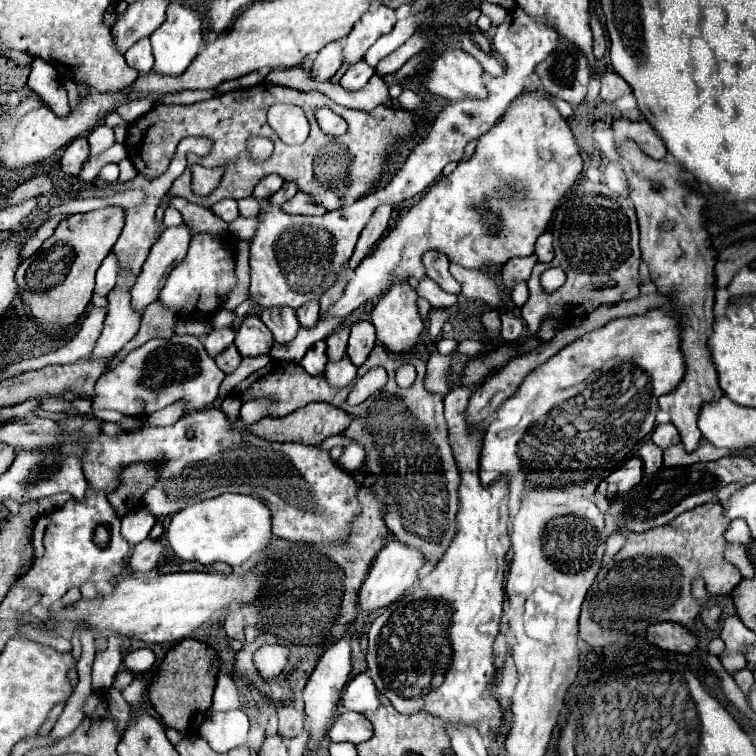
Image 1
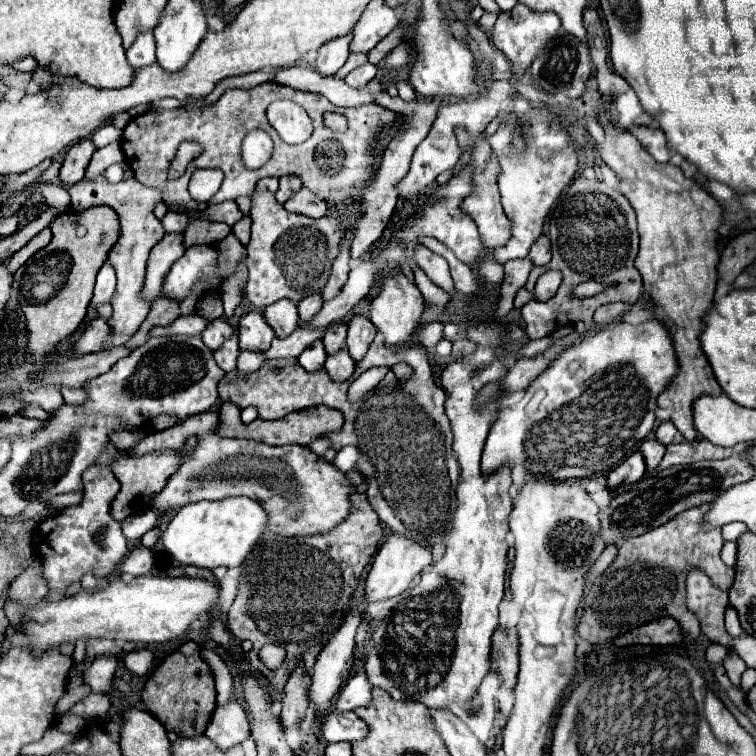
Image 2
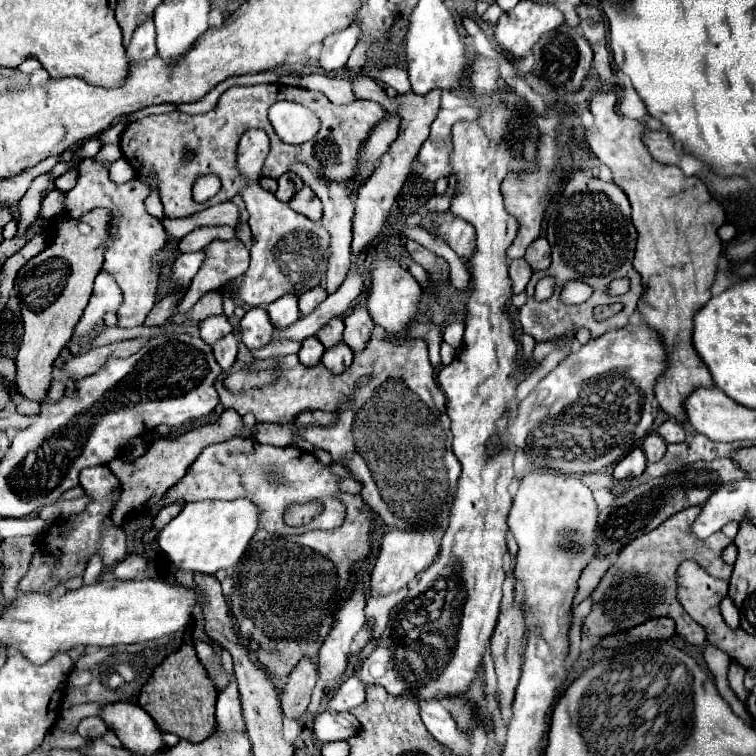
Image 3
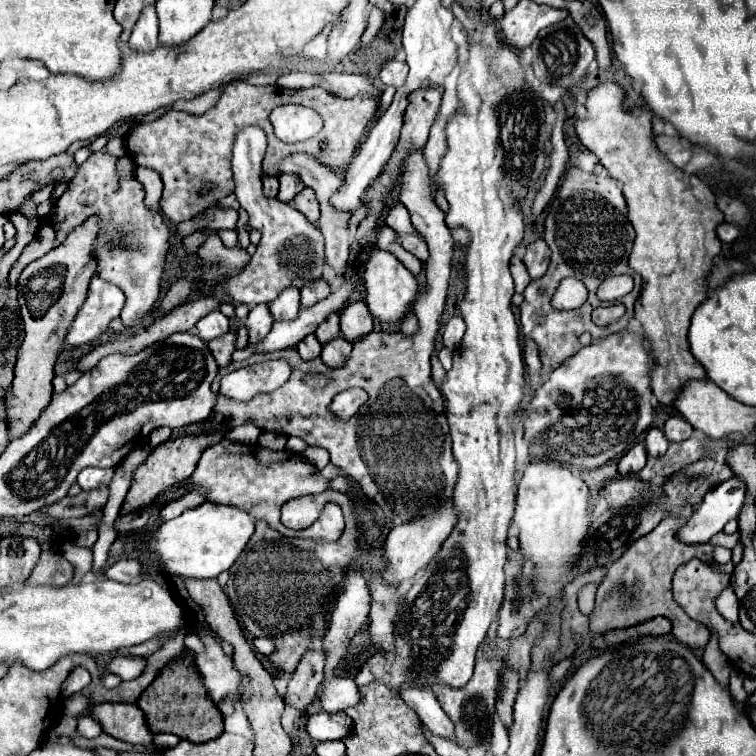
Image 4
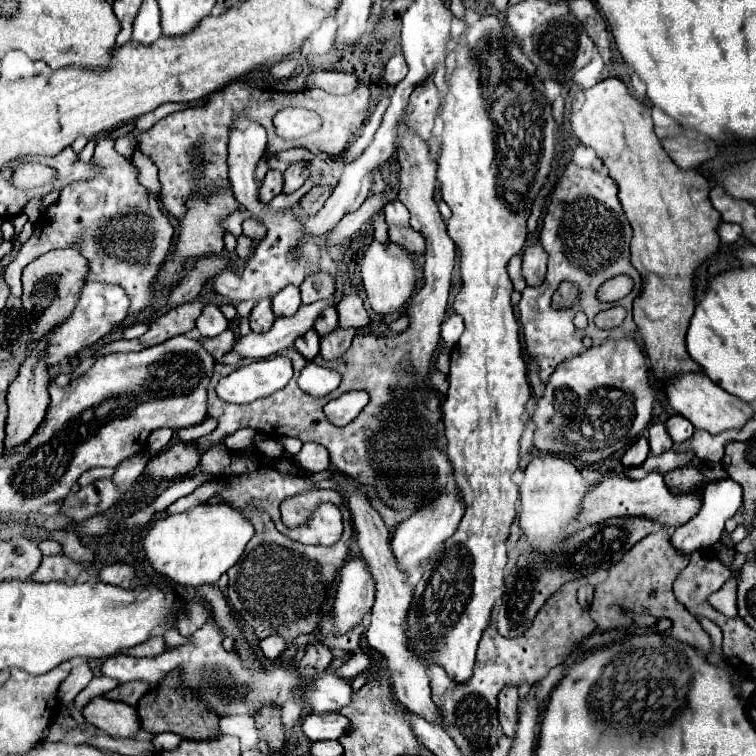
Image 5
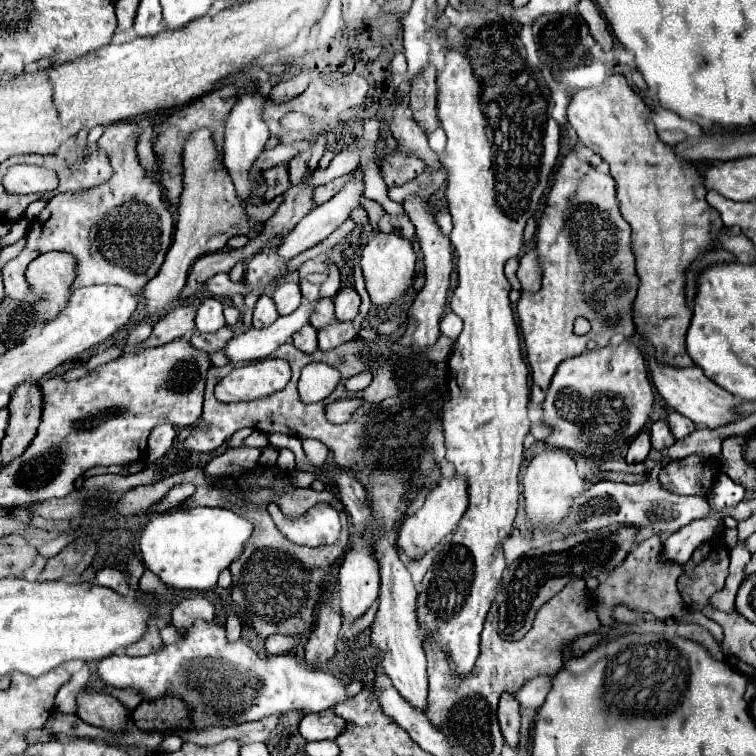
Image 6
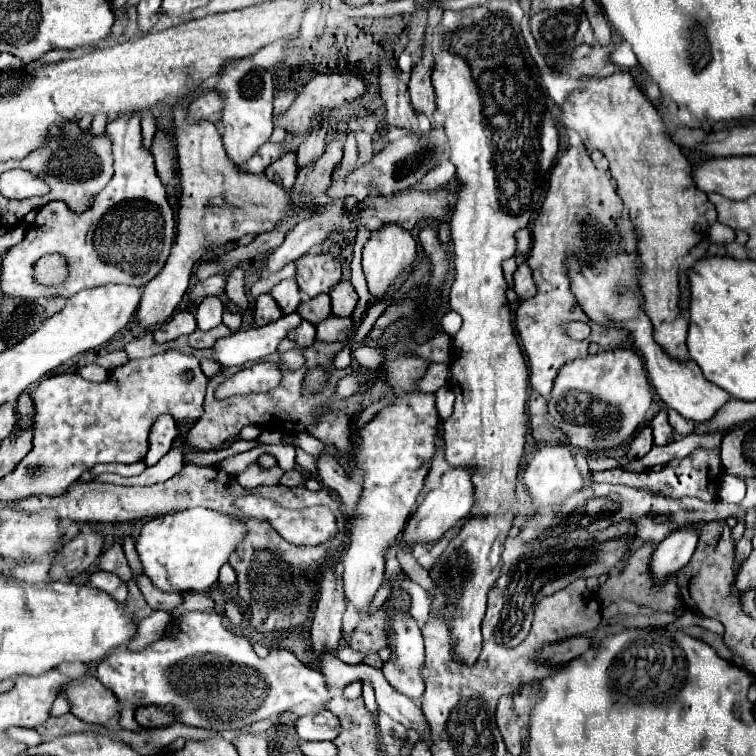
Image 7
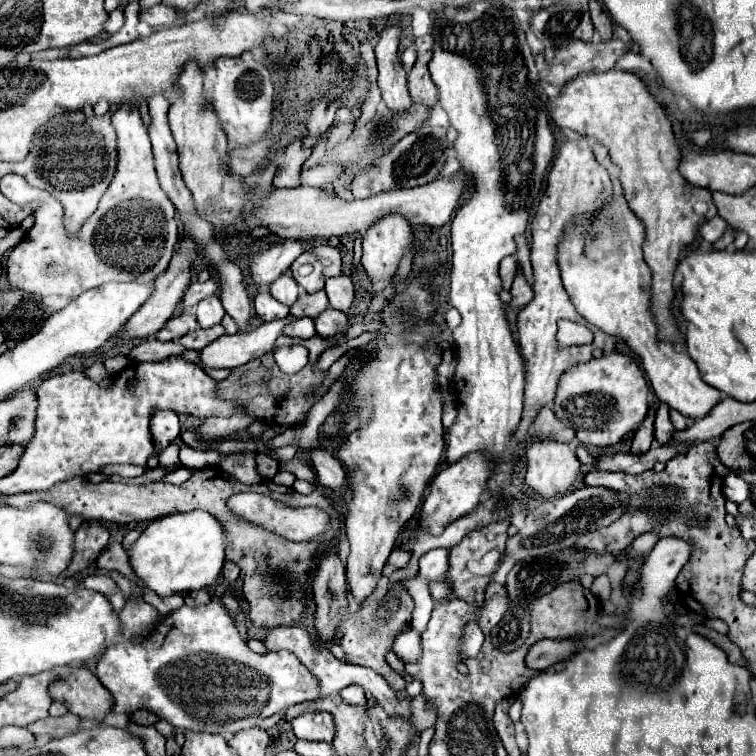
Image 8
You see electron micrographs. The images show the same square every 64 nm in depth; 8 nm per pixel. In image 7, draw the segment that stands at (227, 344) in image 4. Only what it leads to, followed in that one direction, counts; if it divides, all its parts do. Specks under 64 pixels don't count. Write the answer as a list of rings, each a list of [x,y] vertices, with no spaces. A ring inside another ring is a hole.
[[[220,324],[218,328],[212,328],[212,330],[208,330],[208,332],[204,332],[204,330],[194,330],[194,332],[186,338],[186,344],[192,346],[192,348],[212,348],[218,338],[228,336],[228,334],[230,334],[230,330],[228,330],[224,324]]]

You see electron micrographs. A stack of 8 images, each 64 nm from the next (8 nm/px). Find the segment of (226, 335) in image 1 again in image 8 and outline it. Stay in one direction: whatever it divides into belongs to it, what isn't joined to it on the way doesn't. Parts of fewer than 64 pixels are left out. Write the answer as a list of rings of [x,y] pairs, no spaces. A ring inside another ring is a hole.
[[[218,294],[214,296],[208,296],[204,300],[200,300],[198,304],[198,310],[196,310],[196,318],[198,318],[198,326],[200,328],[210,328],[214,324],[220,324],[222,316],[224,316],[224,308],[222,308],[222,302],[218,298]]]

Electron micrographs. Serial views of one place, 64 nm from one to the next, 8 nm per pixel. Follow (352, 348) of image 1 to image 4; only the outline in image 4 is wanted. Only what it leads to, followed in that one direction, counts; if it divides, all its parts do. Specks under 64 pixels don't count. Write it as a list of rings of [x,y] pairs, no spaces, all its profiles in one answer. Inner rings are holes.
[[[350,300],[340,310],[340,330],[350,342],[372,332],[372,314],[362,300]]]

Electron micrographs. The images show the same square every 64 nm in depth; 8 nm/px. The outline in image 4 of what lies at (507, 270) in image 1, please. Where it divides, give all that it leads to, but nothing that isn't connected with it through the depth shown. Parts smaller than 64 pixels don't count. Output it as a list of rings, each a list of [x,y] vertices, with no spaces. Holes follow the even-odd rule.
[[[512,256],[512,260],[510,260],[510,272],[512,272],[514,284],[516,284],[516,292],[524,292],[524,288],[526,288],[528,282],[530,282],[530,276],[528,276],[528,272],[526,272],[526,266],[524,266],[522,258]]]

